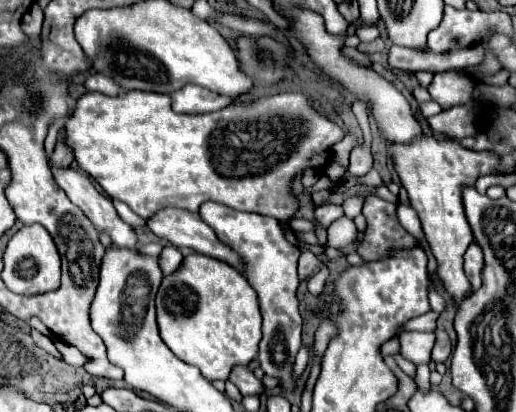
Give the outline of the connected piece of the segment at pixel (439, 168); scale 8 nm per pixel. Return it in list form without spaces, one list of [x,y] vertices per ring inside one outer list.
[[[420,135],[410,145],[390,145],[390,155],[394,159],[398,177],[410,195],[410,203],[420,217],[430,251],[438,261],[436,275],[458,309],[472,289],[462,269],[462,255],[472,243],[472,235],[462,211],[460,189],[462,183],[476,183],[480,175],[500,171],[500,159],[492,151],[472,151],[456,141],[438,141],[430,135]]]

